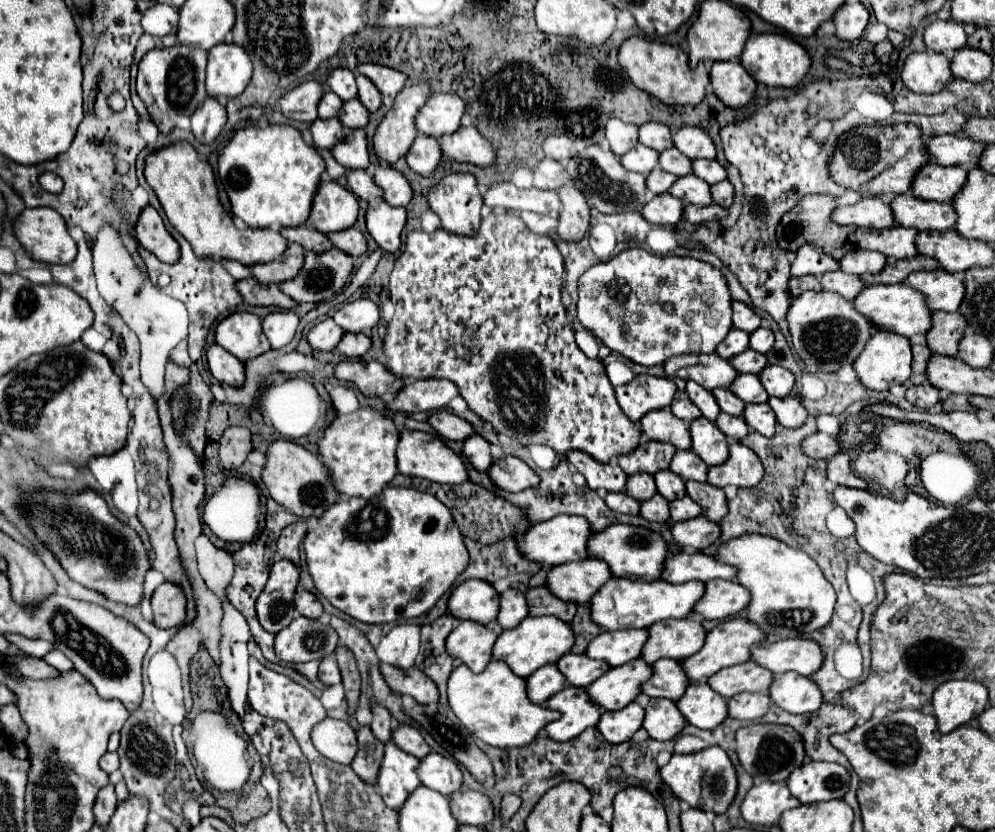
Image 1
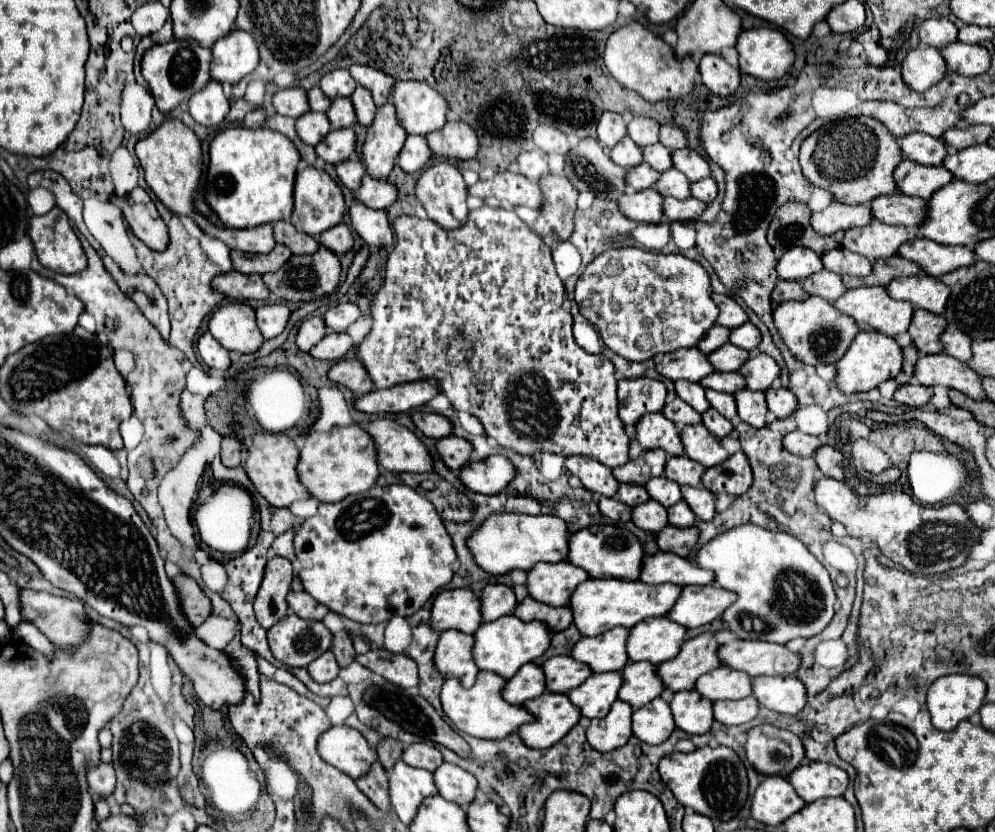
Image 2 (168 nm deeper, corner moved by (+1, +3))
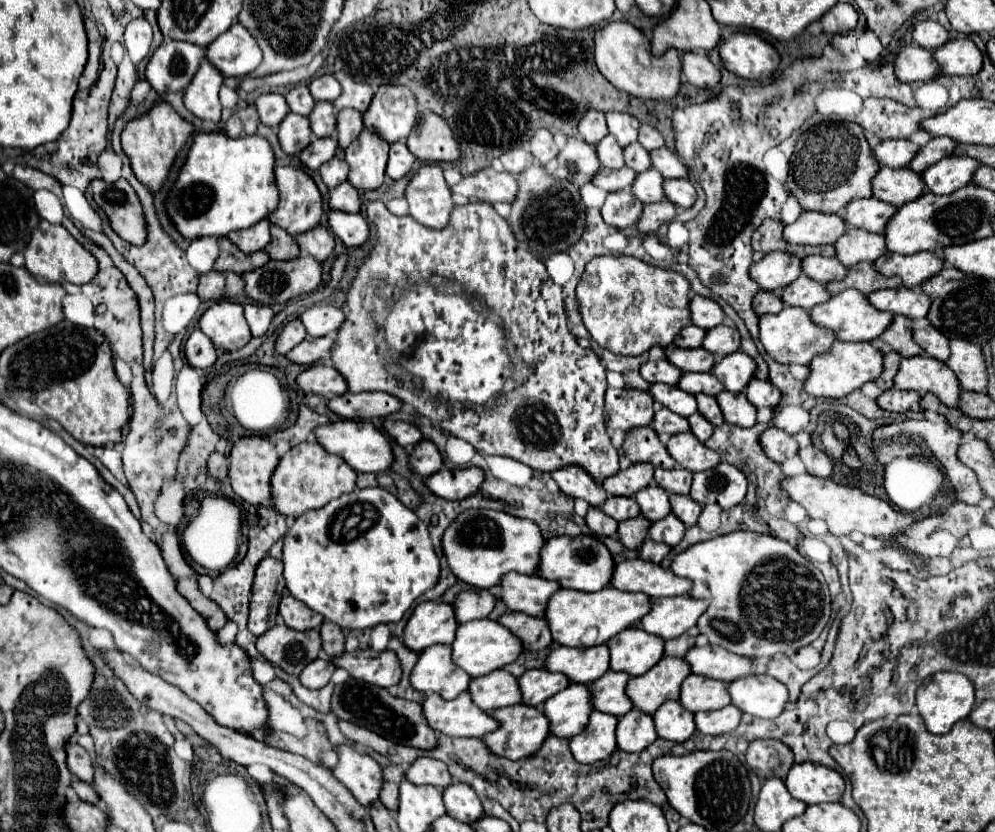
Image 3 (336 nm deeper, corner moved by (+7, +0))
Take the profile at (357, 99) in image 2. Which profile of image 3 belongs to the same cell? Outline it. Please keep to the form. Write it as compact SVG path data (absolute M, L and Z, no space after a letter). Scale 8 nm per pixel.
M339 110L337 112L337 130L339 130L339 148L347 148L363 130L363 114L357 110Z

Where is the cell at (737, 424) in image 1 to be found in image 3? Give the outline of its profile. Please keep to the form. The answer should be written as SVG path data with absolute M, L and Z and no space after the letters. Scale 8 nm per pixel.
M691 414L687 420L689 420L689 424L691 424L691 432L693 432L701 442L707 442L707 440L711 438L711 434L713 434L713 424L711 424L707 418L703 418L701 414Z

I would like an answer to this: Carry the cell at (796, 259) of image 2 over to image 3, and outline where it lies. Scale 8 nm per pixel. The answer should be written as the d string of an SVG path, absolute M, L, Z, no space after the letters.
M773 252L767 254L761 262L753 264L749 274L763 290L781 292L785 286L789 286L789 282L801 276L801 262L803 260L795 258L795 254Z

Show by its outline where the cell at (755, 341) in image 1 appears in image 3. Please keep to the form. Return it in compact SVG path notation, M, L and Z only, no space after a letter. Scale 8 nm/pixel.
M731 324L715 326L707 332L703 340L703 348L707 348L711 354L717 354L719 358L731 352L737 352L741 348L741 334Z

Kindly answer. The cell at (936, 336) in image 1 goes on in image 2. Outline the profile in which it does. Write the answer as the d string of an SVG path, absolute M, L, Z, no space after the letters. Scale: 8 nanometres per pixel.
M915 309L909 325L909 335L919 353L935 355L935 353L941 353L939 335L945 331L945 327L947 327L947 321L941 315L931 315L929 311Z

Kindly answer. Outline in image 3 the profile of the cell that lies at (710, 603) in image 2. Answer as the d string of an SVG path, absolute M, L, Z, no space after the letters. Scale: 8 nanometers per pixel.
M689 596L653 598L651 612L641 618L639 626L663 640L671 640L697 626L697 618L705 612L705 606L709 606L709 602Z

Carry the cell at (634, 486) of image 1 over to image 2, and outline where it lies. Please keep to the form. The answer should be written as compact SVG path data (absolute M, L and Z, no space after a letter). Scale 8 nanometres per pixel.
M621 485L617 491L617 499L629 507L637 507L645 501L649 501L649 495L645 491L645 487L639 485Z

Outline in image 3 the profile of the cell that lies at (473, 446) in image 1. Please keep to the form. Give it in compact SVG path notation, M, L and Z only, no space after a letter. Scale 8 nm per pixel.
M421 440L409 456L409 466L415 474L429 478L429 474L443 466L443 454L431 440Z

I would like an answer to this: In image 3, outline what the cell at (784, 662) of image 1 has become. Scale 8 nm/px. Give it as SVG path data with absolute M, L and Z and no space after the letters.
M693 646L685 660L691 666L693 674L701 674L707 678L717 678L723 682L733 682L733 678L755 674L755 658L741 658L721 646Z

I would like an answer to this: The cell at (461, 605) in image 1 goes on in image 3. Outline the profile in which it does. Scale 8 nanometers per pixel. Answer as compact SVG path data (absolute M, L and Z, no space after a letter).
M421 602L413 610L403 640L411 650L423 652L433 644L451 644L457 632L453 606L445 602Z

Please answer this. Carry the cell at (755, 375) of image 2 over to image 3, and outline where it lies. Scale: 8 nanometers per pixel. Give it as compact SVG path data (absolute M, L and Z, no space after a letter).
M745 352L729 354L721 358L713 368L713 376L717 376L729 392L743 392L745 386L755 378L755 372L757 362Z

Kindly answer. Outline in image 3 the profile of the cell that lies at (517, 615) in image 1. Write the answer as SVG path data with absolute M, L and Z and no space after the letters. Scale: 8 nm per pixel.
M465 590L465 592L459 592L455 602L453 602L457 622L463 624L463 622L487 618L493 612L495 602L497 602L497 598L489 590Z

